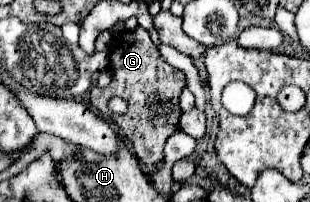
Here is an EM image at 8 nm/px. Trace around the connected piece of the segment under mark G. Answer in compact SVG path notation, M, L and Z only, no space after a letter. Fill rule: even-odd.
M138 26L134 32L122 32L122 36L116 38L110 52L110 72L112 82L106 88L90 88L90 106L100 110L106 120L114 122L122 130L140 162L148 166L162 162L162 148L166 140L178 130L178 118L182 114L178 96L186 86L184 74L164 60L164 56L152 44L150 34L142 26ZM112 96L122 96L128 102L128 112L124 116L112 114L108 110L106 104Z

